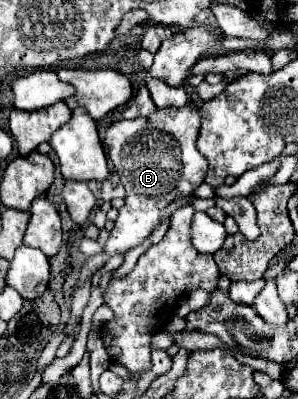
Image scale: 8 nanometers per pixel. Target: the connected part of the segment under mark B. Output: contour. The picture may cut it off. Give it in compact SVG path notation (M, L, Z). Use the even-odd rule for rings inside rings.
M189 102L183 108L159 108L147 118L117 120L107 128L105 146L125 186L125 206L119 210L119 218L115 220L115 228L103 252L91 256L83 264L73 292L77 292L83 286L83 282L89 280L89 276L97 272L97 268L101 268L113 254L125 254L131 248L139 246L143 240L147 240L153 234L153 230L161 224L161 212L171 202L193 194L193 190L203 184L203 178L207 174L207 160L197 150L199 130L199 106L193 102Z

